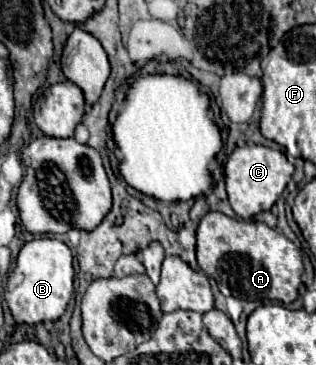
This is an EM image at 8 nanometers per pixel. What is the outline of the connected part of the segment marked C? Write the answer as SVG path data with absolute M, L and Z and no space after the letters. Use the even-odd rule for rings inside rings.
M258 144L236 148L228 156L228 162L224 166L224 182L226 182L226 192L232 210L244 220L250 220L252 216L270 210L274 202L280 198L280 194L284 192L286 184L290 182L292 172L294 166L280 150L258 146Z

